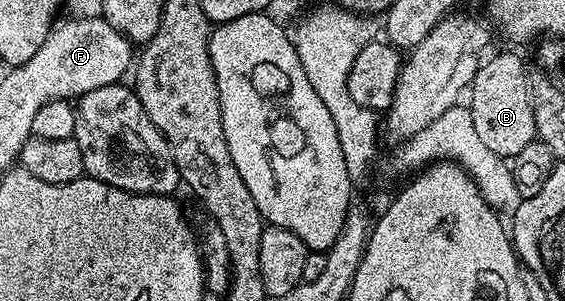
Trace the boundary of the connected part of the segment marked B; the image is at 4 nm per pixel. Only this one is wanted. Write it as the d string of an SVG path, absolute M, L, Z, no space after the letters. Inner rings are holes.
M496 54L493 58L485 57L476 67L476 75L472 78L470 95L470 109L474 116L474 132L499 158L511 160L526 148L526 144L537 141L536 129L534 128L534 114L530 108L530 96L528 87L530 85L529 75L524 75L524 62L516 54Z

